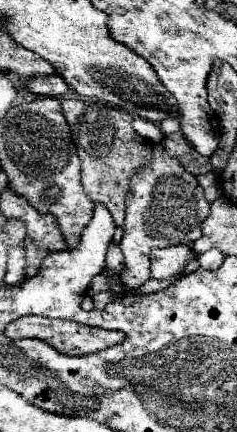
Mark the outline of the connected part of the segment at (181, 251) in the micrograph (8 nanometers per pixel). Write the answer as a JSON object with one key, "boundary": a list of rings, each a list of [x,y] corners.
{"boundary":[[[169,246],[169,248],[153,248],[151,250],[151,278],[163,280],[179,274],[183,266],[193,260],[193,252],[189,246]]]}

